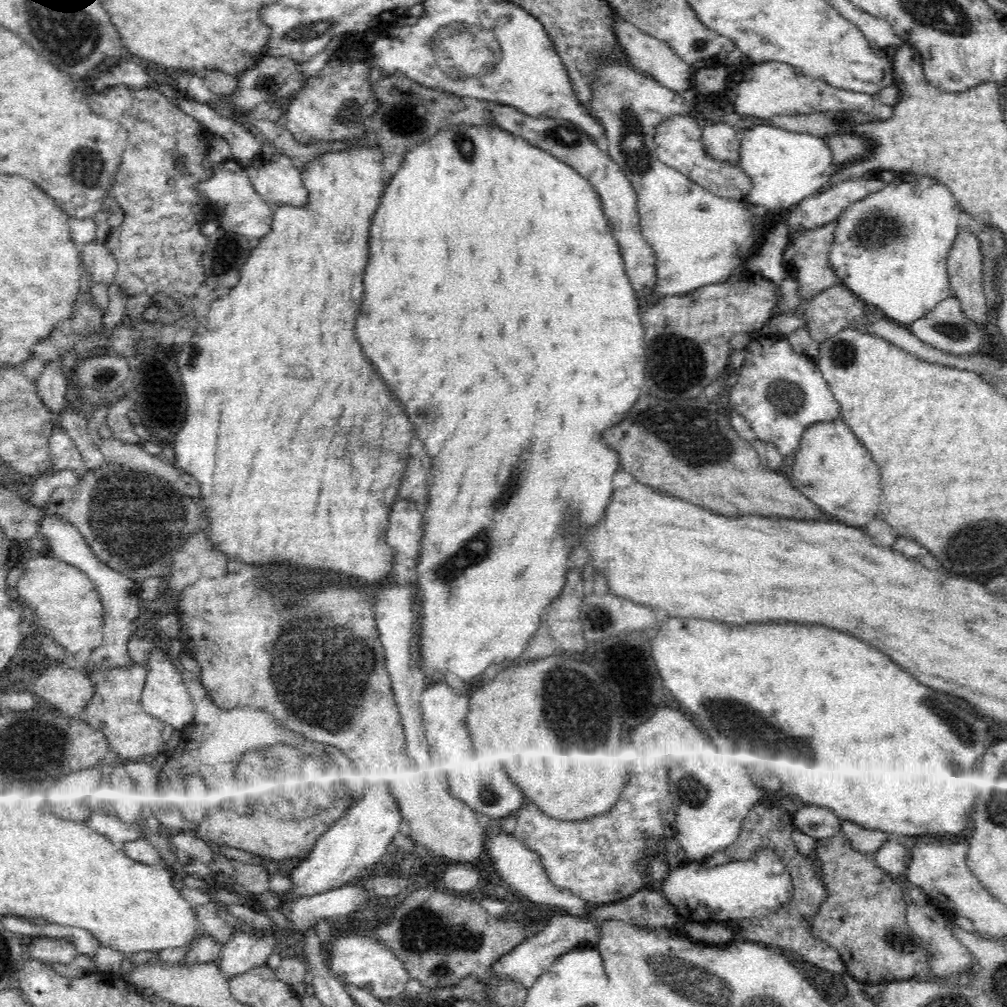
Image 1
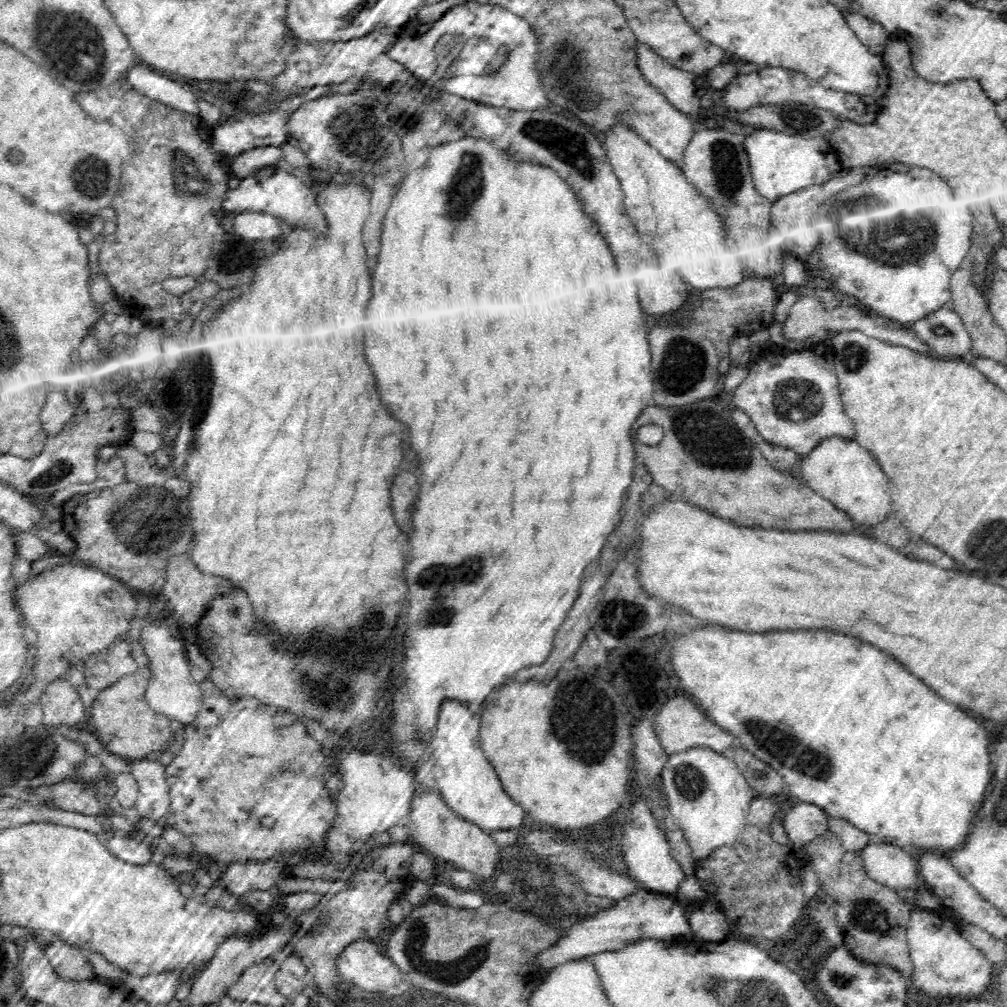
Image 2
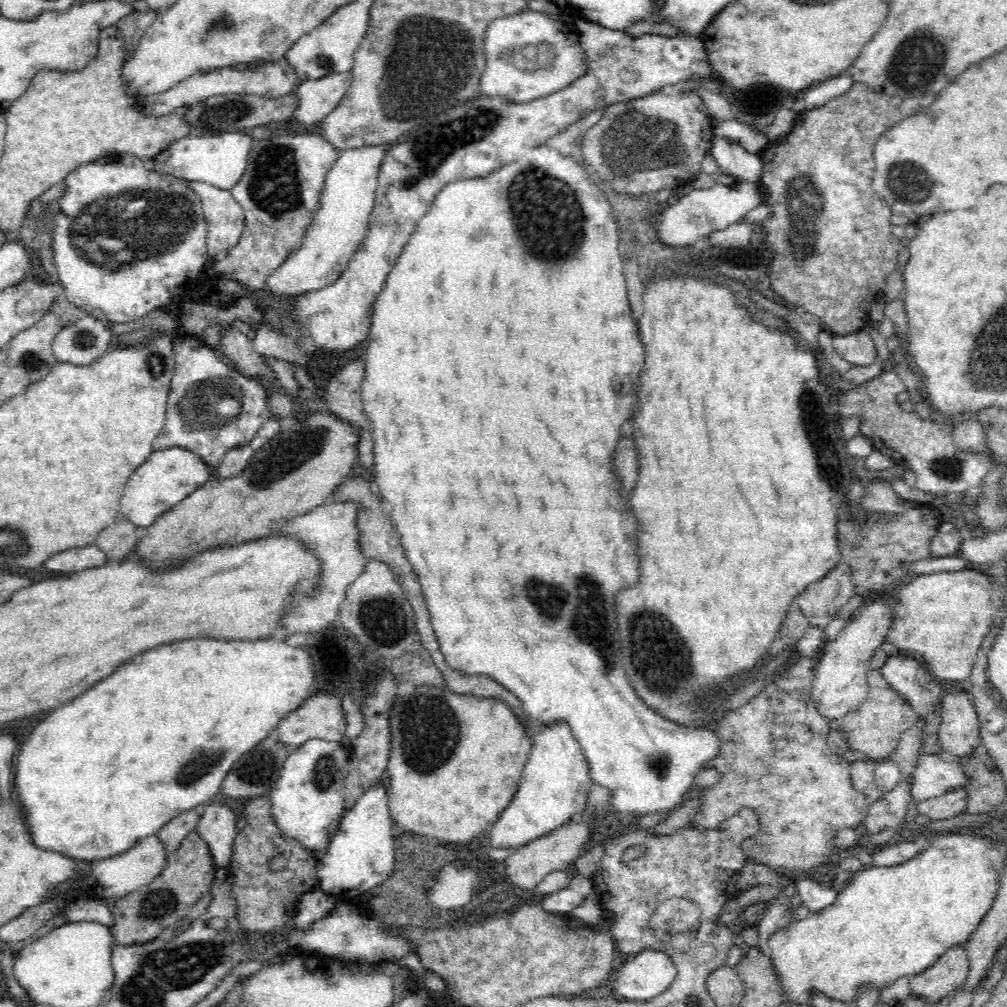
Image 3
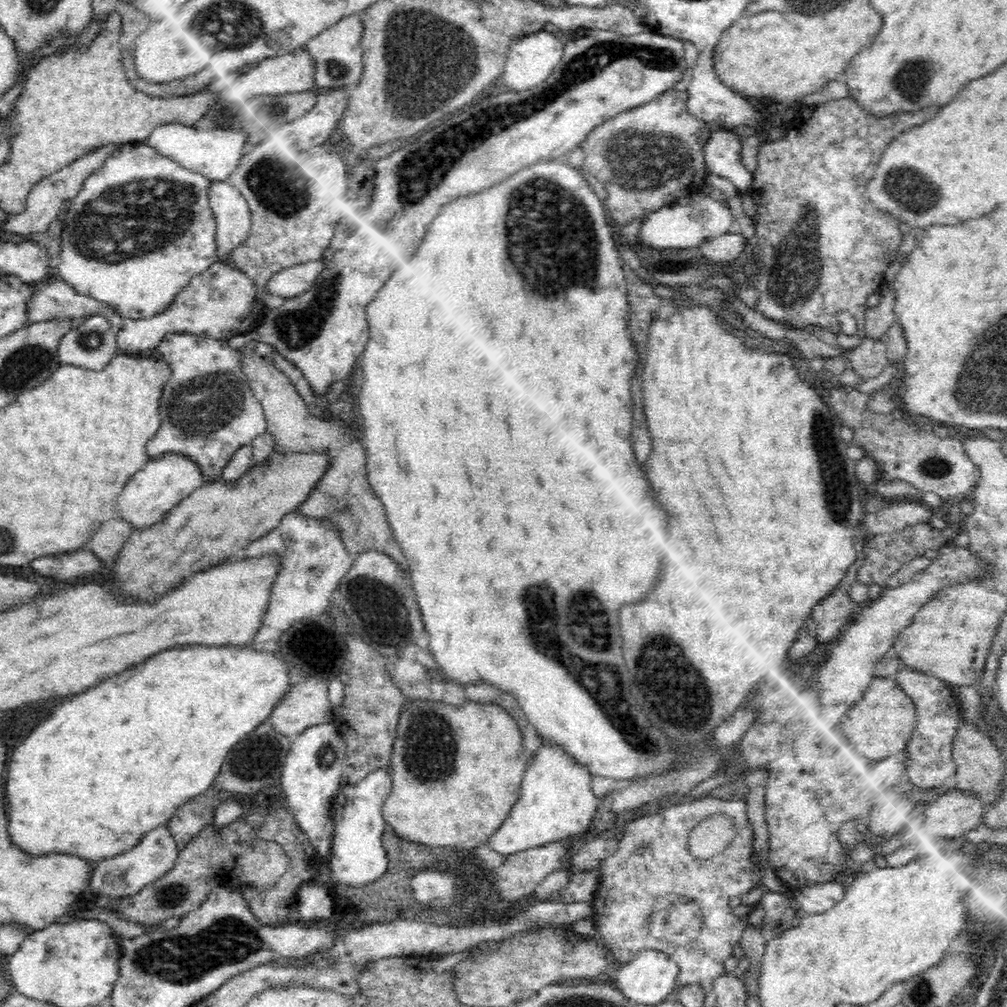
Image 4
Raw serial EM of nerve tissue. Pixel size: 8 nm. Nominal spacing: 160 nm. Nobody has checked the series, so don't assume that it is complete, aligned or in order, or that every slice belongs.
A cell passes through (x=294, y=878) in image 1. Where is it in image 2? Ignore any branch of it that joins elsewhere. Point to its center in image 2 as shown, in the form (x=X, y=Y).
(x=509, y=336)

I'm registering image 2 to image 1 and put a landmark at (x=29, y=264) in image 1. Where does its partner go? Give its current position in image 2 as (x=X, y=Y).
(x=28, y=265)

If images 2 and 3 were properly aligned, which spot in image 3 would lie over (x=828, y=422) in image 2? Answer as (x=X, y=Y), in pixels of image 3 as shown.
(x=183, y=423)

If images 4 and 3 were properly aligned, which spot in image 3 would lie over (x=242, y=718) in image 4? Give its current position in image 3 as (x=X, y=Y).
(x=245, y=721)

